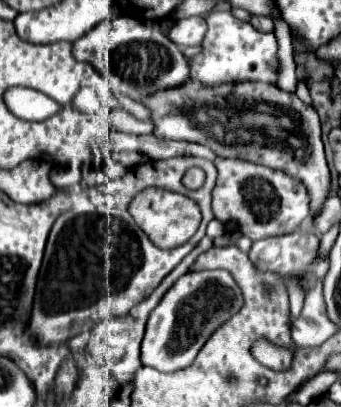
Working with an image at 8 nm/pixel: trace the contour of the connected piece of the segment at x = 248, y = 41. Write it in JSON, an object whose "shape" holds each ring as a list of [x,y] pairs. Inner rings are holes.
{"shape":[[[206,16],[206,20],[208,20],[208,34],[206,34],[206,38],[204,38],[204,42],[202,42],[202,48],[204,48],[204,50],[202,50],[202,54],[198,54],[198,56],[194,56],[194,58],[190,60],[190,76],[192,76],[192,78],[196,78],[196,80],[200,80],[200,82],[206,82],[208,86],[220,84],[220,82],[248,82],[248,80],[270,82],[270,84],[276,82],[276,37],[274,32],[260,32],[260,30],[256,30],[250,22],[210,22],[208,16]]]}

